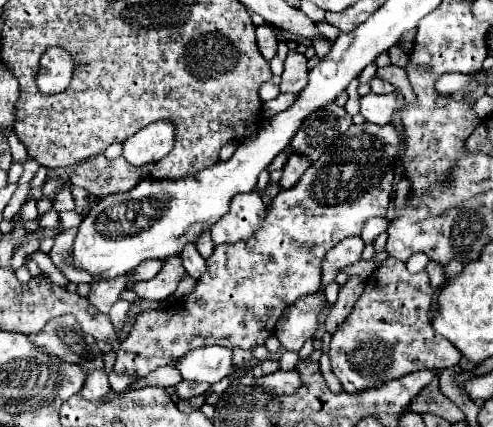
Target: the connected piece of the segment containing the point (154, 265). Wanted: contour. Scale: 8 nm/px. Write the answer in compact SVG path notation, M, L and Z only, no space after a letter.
M149 259L149 261L143 261L143 263L139 265L139 269L135 269L135 271L133 271L135 275L131 277L129 285L131 285L131 283L135 283L135 281L141 281L141 279L151 279L151 277L155 277L155 275L161 271L163 263L165 263L165 261L159 261L159 259Z

